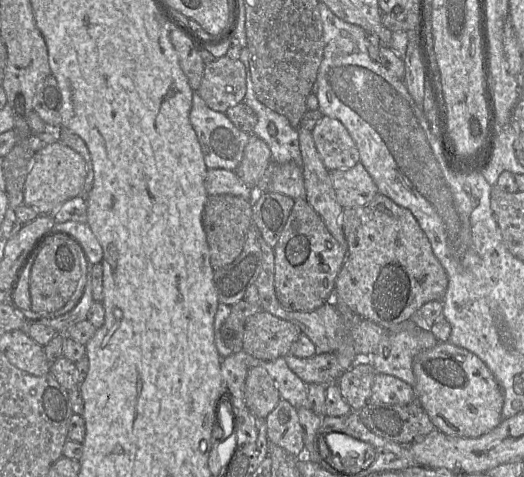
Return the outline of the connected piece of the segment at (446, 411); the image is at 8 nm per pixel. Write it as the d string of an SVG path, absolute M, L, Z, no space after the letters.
M449 341L438 342L414 357L413 372L416 399L440 432L476 438L492 431L502 421L503 393L492 372L474 353Z

